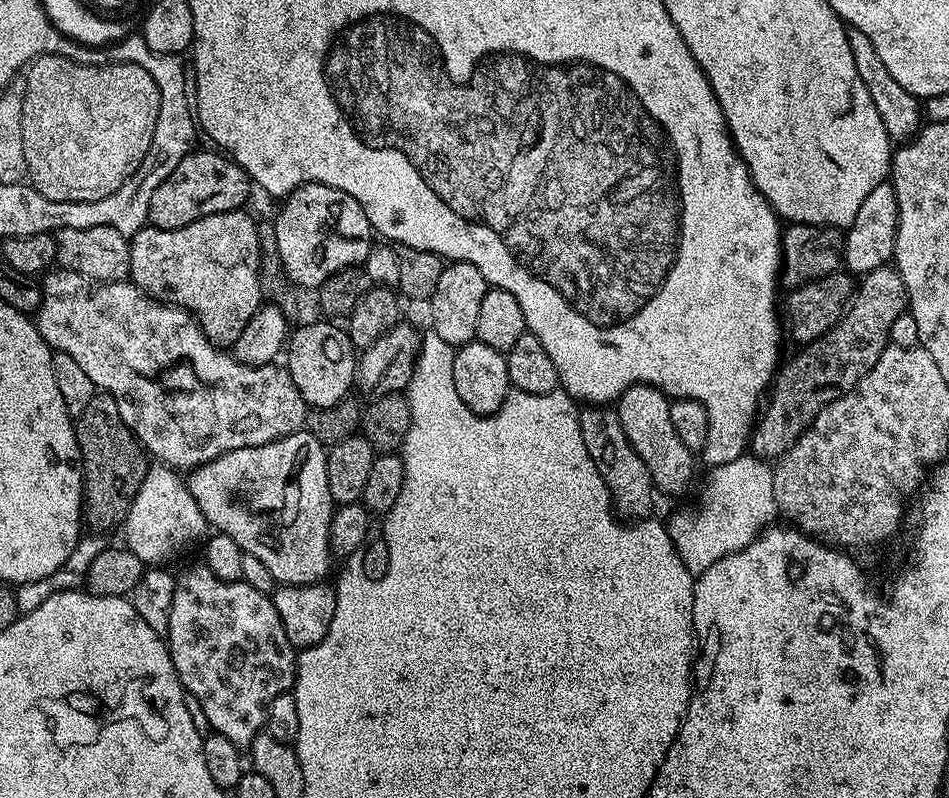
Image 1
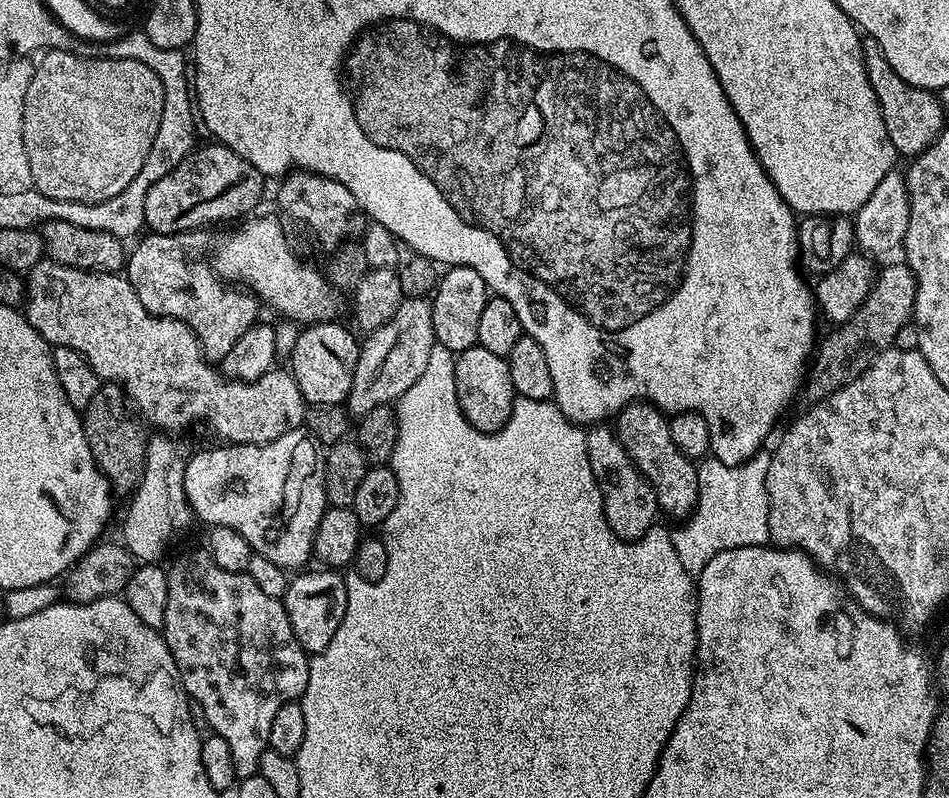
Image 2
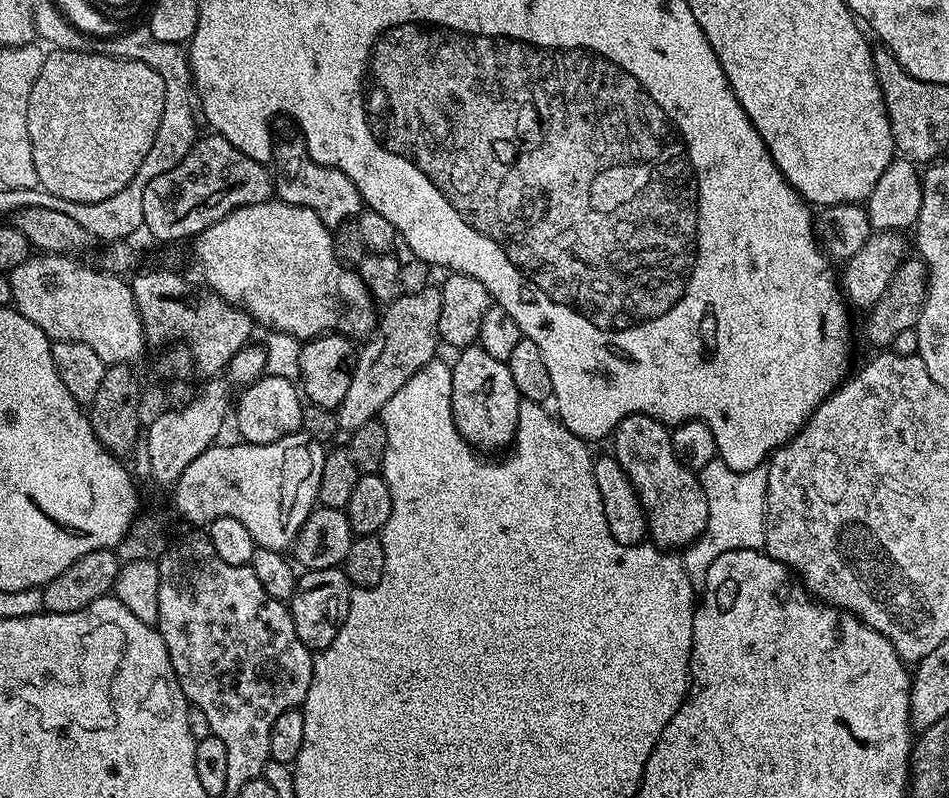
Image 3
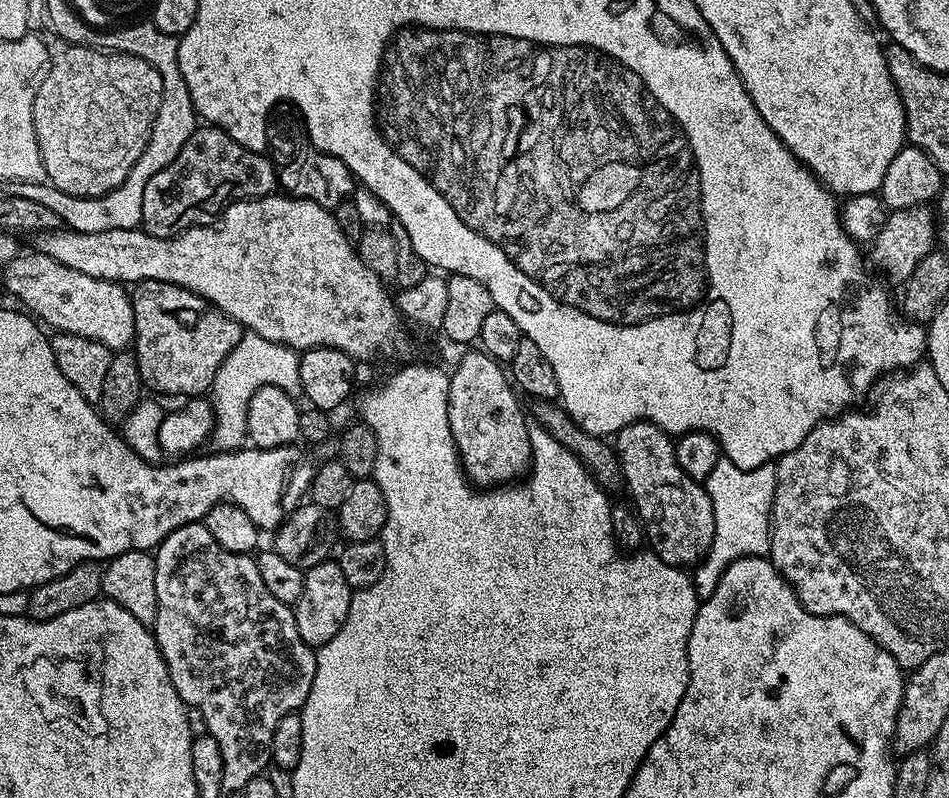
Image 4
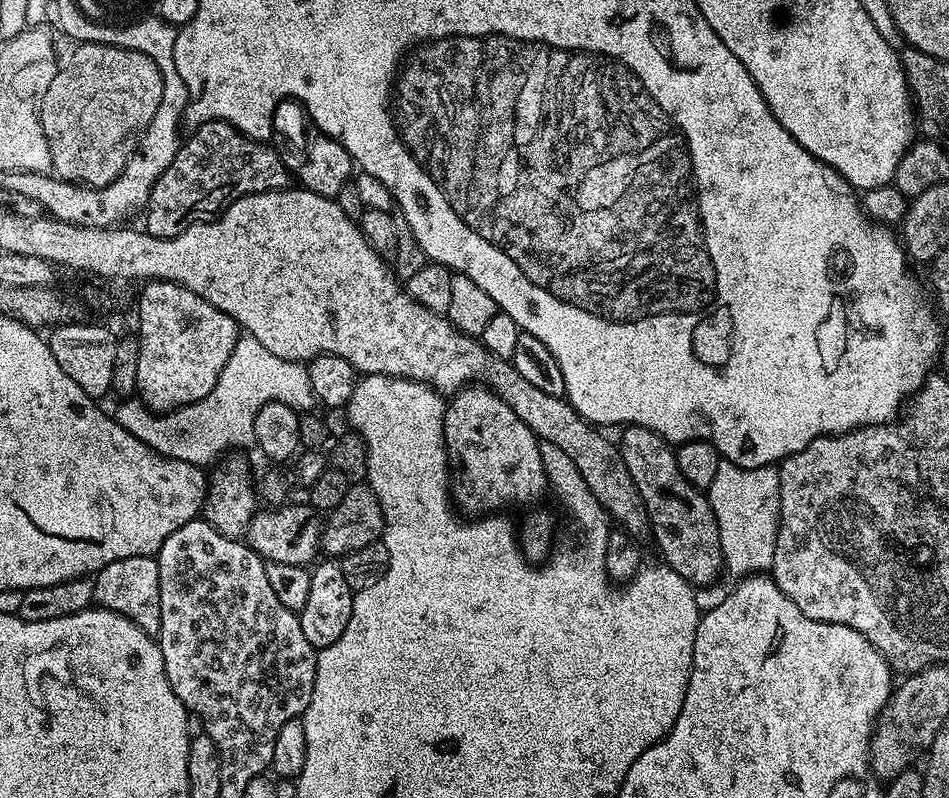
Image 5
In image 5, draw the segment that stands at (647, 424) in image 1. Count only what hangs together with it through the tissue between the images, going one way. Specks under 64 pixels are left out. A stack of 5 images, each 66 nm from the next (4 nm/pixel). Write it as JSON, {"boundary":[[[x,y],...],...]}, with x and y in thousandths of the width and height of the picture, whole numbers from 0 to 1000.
{"boundary":[[[662,534],[651,550],[655,579],[672,609],[672,619],[683,645],[685,672],[691,675],[694,701],[730,734],[746,732],[761,717],[759,665],[745,620],[733,612],[714,589],[709,558],[689,539]]]}

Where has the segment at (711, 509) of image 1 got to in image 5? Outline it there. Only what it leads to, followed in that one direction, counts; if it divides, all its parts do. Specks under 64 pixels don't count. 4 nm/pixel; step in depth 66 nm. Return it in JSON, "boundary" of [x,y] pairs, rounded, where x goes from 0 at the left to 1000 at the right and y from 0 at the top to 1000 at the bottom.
{"boundary":[[[760,579],[752,604],[744,614],[752,649],[759,665],[759,694],[761,707],[776,721],[783,724],[789,719],[805,719],[812,713],[818,683],[818,662],[822,657],[822,588],[808,581],[802,586],[783,586],[777,581]]]}

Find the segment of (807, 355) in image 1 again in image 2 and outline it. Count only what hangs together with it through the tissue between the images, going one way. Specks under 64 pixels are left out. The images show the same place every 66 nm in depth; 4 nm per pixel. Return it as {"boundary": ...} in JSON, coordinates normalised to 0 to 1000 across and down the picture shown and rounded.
{"boundary":[[[947,330],[936,331],[928,341],[926,337],[919,352],[917,368],[913,368],[908,383],[904,383],[904,388],[900,388],[900,393],[890,406],[884,407],[880,414],[877,414],[877,417],[868,427],[866,427],[867,425],[863,427],[862,435],[855,447],[854,460],[849,466],[849,491],[851,486],[852,503],[868,501],[887,484],[891,484],[900,474],[908,470],[919,457],[921,449],[925,449],[925,444],[929,444],[945,430],[946,422],[954,415],[953,405],[956,401],[958,405],[962,400],[965,390],[965,350],[956,330]]]}

